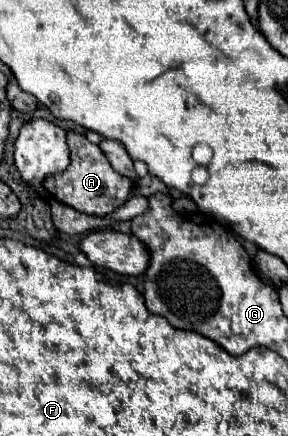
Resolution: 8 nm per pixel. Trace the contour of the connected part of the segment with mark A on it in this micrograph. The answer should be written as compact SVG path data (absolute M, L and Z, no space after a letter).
M73 130L67 132L67 144L69 144L69 158L71 158L69 168L65 168L67 172L57 172L45 178L47 194L91 216L105 216L113 212L115 208L119 208L127 200L127 196L133 192L135 182L115 172L109 160L105 158L105 154L101 152L101 148L97 144L91 144L83 134L77 134Z

